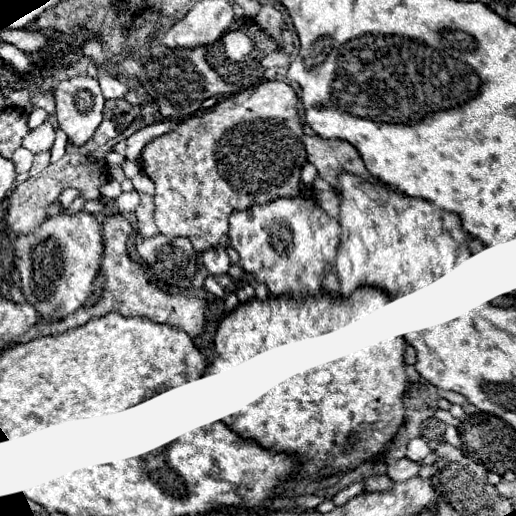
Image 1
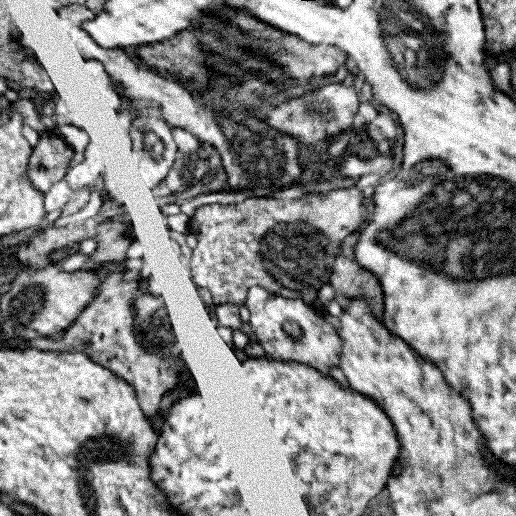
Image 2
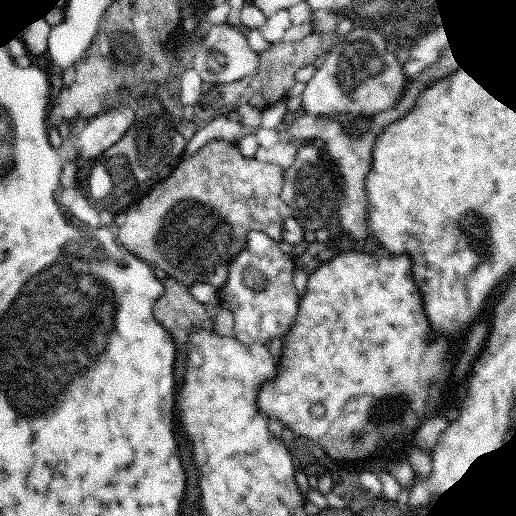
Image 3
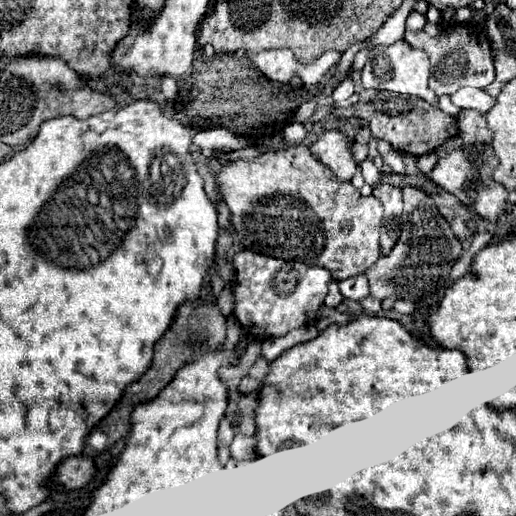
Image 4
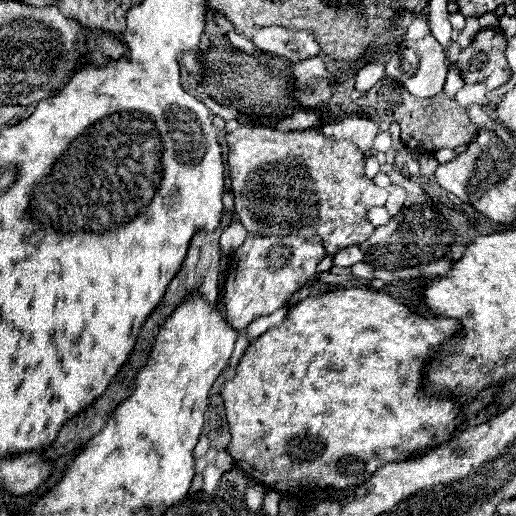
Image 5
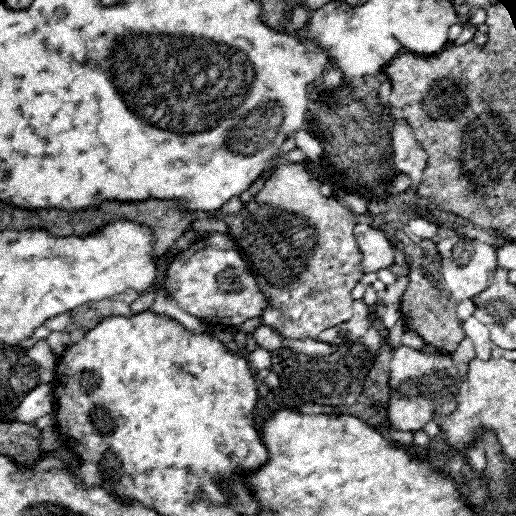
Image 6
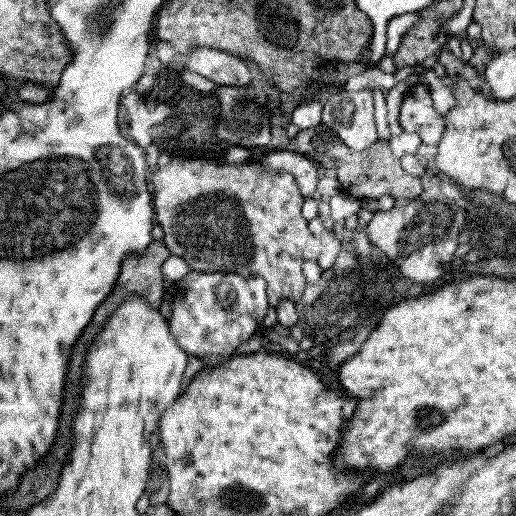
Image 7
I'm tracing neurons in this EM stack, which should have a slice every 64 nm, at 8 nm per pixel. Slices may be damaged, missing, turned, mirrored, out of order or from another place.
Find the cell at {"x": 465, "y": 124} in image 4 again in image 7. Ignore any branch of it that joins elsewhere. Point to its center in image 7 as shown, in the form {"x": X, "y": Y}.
{"x": 409, "y": 162}

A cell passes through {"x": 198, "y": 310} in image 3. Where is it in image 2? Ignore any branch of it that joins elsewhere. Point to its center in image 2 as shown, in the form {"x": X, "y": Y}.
{"x": 349, "y": 280}

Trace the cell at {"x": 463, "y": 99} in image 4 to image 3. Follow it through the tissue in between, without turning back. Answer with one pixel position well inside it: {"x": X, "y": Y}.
{"x": 275, "y": 26}

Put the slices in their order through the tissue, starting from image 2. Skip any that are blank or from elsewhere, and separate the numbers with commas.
2, 1, 3, 7, 5, 6, 4

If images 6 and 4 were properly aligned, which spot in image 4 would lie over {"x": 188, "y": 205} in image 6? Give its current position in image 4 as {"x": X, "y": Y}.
{"x": 198, "y": 273}

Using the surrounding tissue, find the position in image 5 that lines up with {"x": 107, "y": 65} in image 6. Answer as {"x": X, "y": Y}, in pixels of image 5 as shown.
{"x": 49, "y": 230}

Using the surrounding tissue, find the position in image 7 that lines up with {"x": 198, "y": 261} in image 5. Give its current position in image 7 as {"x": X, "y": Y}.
{"x": 134, "y": 285}

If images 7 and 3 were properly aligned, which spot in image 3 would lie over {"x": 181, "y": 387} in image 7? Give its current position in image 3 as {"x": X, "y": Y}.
{"x": 279, "y": 370}

